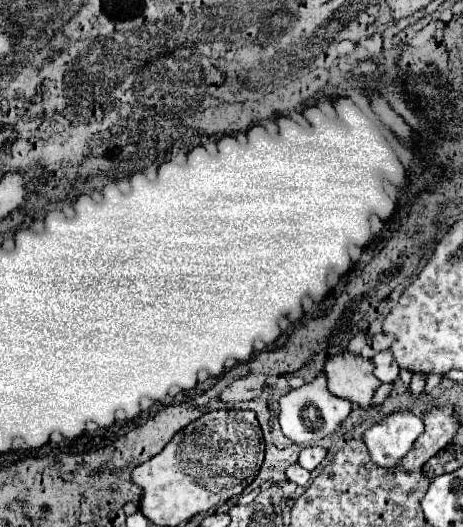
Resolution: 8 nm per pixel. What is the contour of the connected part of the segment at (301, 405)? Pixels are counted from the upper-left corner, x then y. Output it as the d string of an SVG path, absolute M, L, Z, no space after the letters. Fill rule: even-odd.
M316 376L312 382L290 390L288 394L284 394L280 400L280 426L282 432L298 442L298 444L312 444L318 438L326 438L332 432L336 432L340 428L340 424L346 420L346 416L350 414L352 404L344 398L336 398L328 386L326 386L326 378L324 376Z

